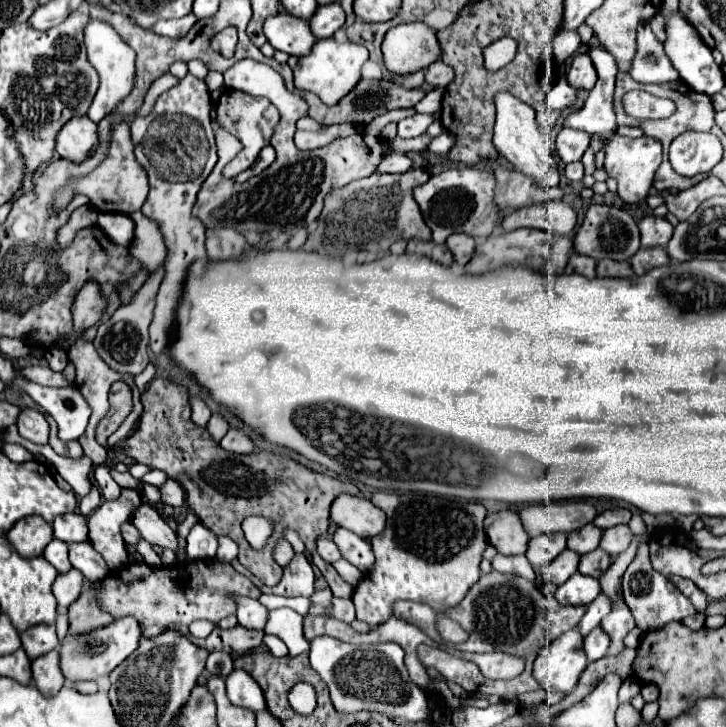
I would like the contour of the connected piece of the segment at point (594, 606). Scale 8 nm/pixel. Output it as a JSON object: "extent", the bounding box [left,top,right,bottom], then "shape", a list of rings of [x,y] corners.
{"extent":[578,591,612,637],"shape":[[[602,591],[594,603],[590,603],[590,607],[586,609],[586,615],[582,617],[582,621],[578,623],[578,631],[582,633],[582,637],[586,637],[594,627],[600,625],[600,621],[612,611],[612,601],[610,597]]]}

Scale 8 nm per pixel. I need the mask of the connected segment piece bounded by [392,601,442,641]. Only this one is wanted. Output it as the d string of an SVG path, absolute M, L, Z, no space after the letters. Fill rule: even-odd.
M396 601L392 605L392 615L404 621L410 621L418 629L422 629L430 639L442 641L438 631L436 631L436 613L426 607L424 603L414 603L414 601Z

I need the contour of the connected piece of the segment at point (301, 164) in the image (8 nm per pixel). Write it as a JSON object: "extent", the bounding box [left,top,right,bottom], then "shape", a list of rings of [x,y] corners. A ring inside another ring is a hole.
{"extent":[192,59,390,235],"shape":[[[240,59],[228,71],[224,71],[224,81],[228,89],[238,89],[244,93],[252,93],[256,97],[266,97],[270,99],[270,103],[278,107],[280,123],[270,143],[276,149],[276,161],[268,167],[268,171],[262,171],[260,175],[252,177],[246,183],[222,179],[220,171],[242,150],[243,146],[235,136],[215,124],[218,161],[212,169],[212,175],[202,183],[202,189],[198,191],[196,203],[192,207],[192,215],[200,219],[206,229],[232,227],[244,235],[246,231],[264,233],[264,231],[292,231],[308,227],[310,223],[314,223],[314,219],[318,219],[322,211],[322,199],[332,187],[344,187],[350,181],[372,175],[376,163],[380,163],[380,159],[390,153],[390,147],[384,139],[380,139],[380,143],[376,141],[374,147],[370,147],[362,135],[340,137],[328,143],[326,147],[300,151],[294,145],[294,131],[296,121],[308,114],[308,105],[302,101],[300,95],[286,91],[282,77],[270,65],[254,59]]]}

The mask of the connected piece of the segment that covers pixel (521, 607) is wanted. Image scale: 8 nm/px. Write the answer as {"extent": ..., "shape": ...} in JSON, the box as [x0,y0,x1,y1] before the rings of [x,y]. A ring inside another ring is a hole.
{"extent":[448,571,546,701],"shape":[[[490,571],[470,587],[468,595],[460,601],[460,605],[448,609],[448,615],[470,633],[470,639],[462,645],[456,645],[456,649],[476,653],[504,651],[526,659],[524,673],[516,679],[502,683],[502,699],[508,701],[520,693],[536,691],[540,687],[538,681],[532,677],[532,663],[538,655],[538,649],[542,647],[542,639],[546,639],[546,597],[534,587],[534,583],[518,575]]]}

